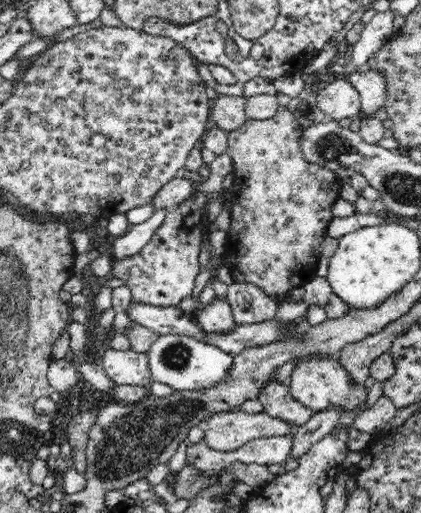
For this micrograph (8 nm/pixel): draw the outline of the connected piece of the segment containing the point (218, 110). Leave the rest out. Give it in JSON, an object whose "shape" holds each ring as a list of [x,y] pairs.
{"shape":[[[218,95],[212,101],[211,124],[227,132],[238,129],[247,120],[246,100],[244,96]]]}

